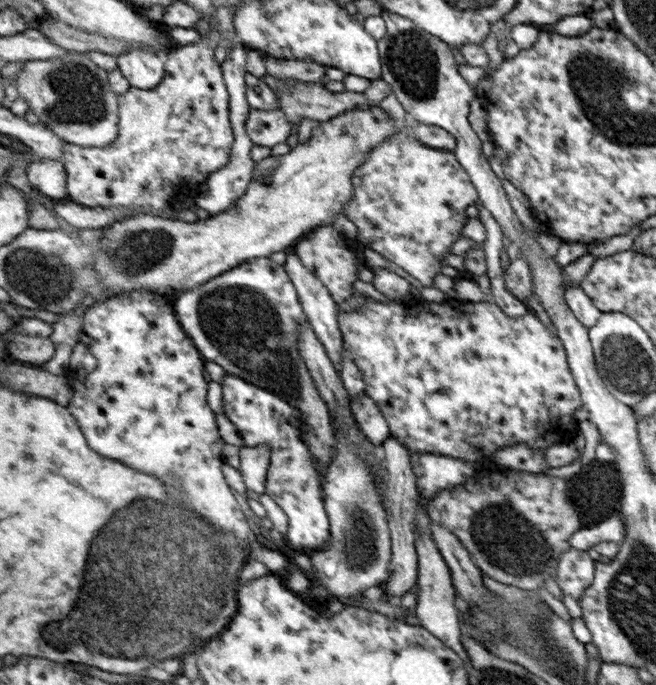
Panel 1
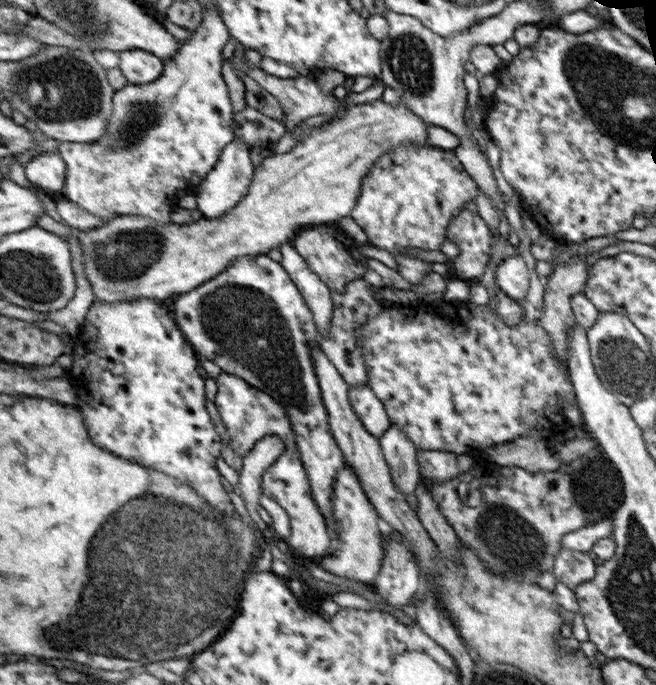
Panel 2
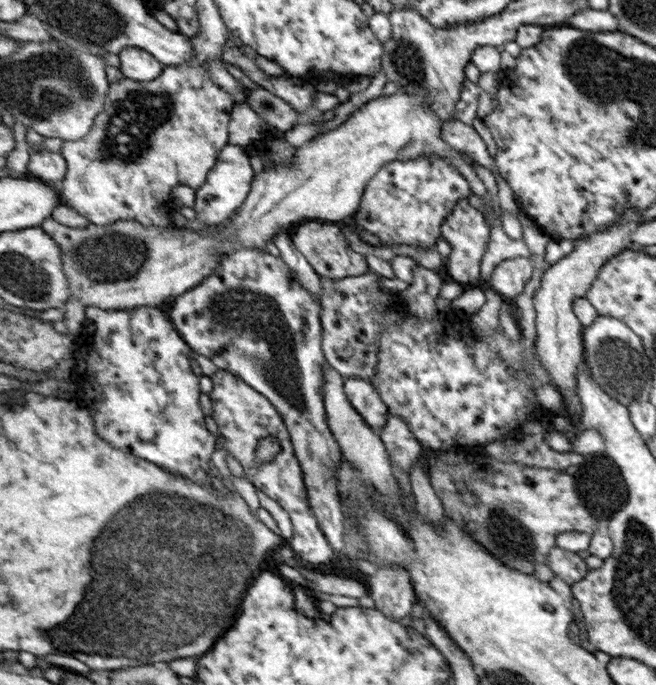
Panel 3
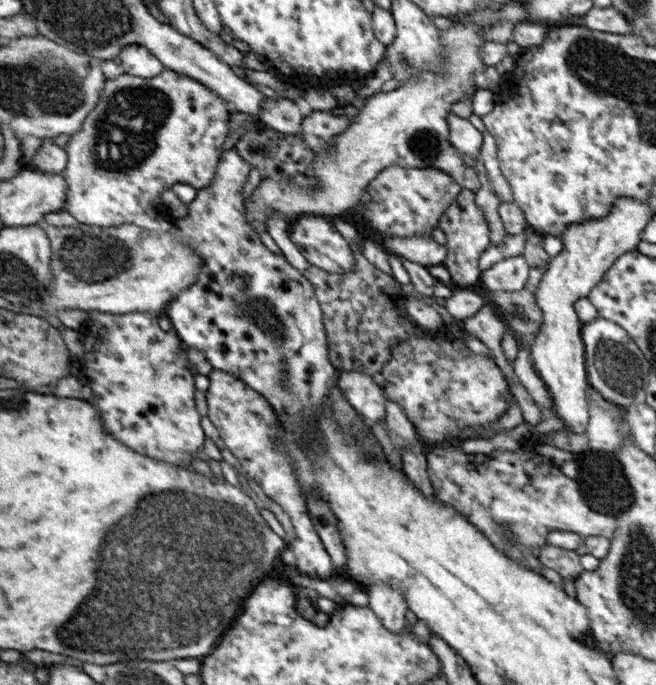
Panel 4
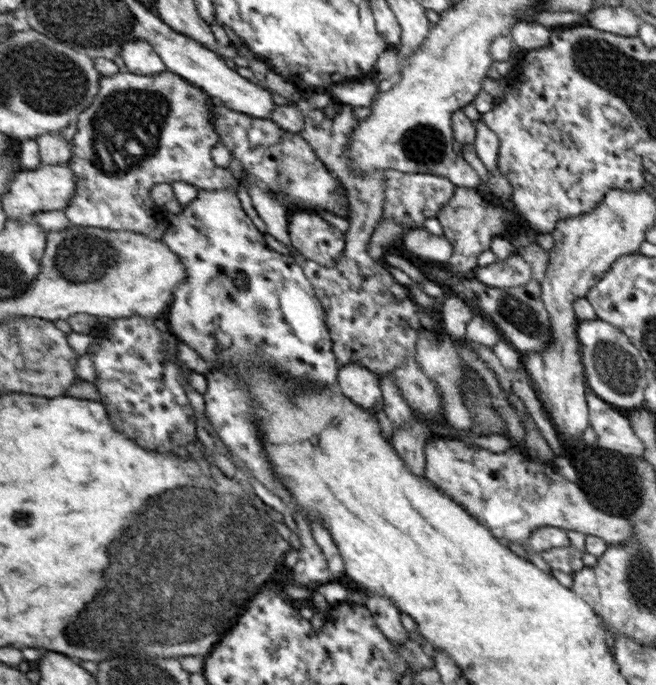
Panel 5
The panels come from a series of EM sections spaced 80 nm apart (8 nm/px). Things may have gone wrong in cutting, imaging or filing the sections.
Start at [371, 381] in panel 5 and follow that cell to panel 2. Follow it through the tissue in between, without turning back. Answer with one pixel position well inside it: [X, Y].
[371, 412]

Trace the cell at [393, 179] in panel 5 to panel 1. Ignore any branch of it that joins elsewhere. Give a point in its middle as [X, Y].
[409, 202]

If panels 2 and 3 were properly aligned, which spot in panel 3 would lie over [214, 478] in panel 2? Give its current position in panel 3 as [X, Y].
[214, 478]

